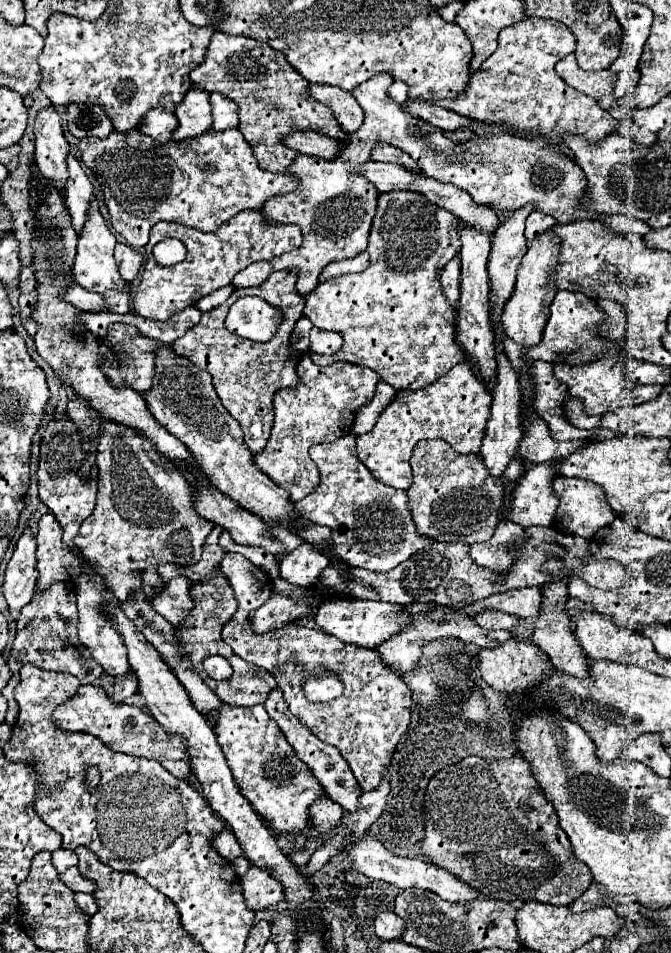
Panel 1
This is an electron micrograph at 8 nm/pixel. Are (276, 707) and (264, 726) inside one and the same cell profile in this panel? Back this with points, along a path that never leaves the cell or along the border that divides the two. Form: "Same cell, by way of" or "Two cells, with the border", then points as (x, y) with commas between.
Two cells, with the border (263, 704), (268, 716), (276, 721), (283, 735), (286, 736), (288, 742), (294, 747), (295, 755), (298, 755), (298, 758), (305, 763)

